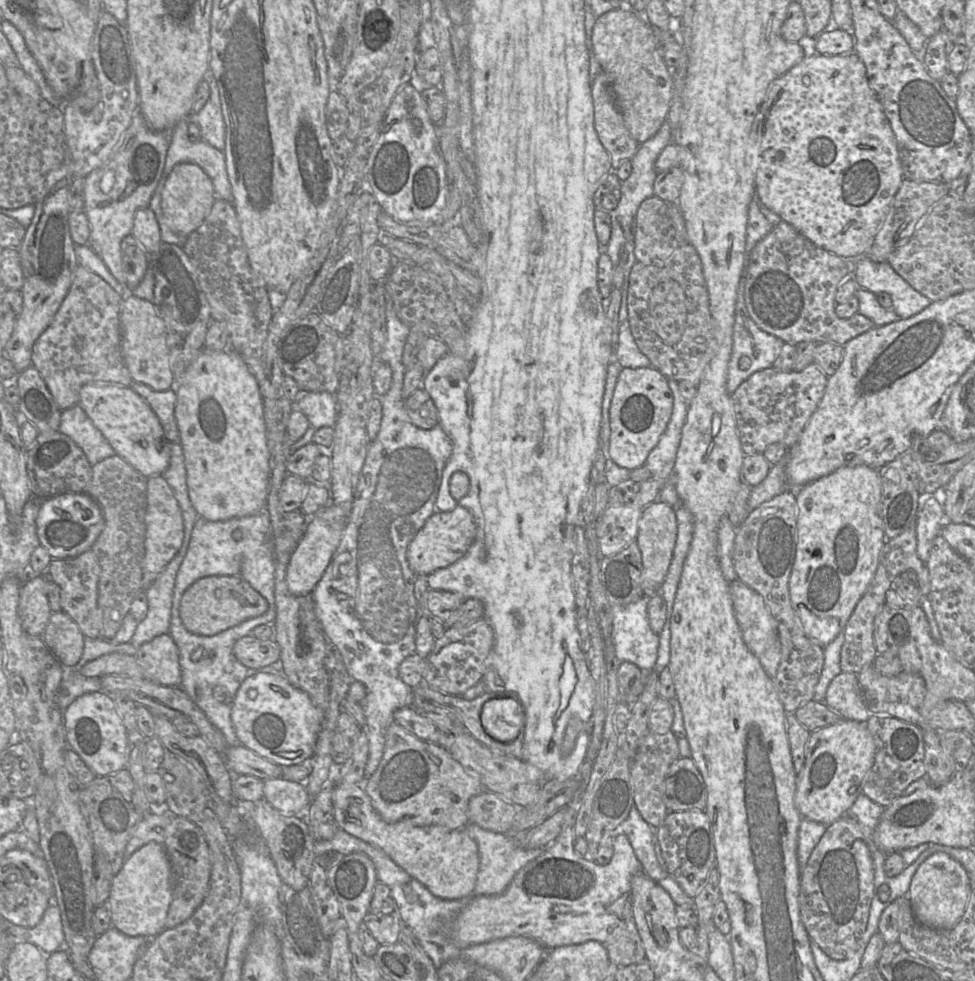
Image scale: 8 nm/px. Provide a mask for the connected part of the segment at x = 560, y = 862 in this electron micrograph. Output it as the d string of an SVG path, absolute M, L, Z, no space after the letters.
M574 823L568 825L544 852L528 862L513 877L508 887L500 894L480 895L471 899L456 916L452 924L451 938L457 946L468 947L510 936L526 936L545 949L559 946L598 941L602 944L617 939L633 918L631 881L643 867L623 833L614 838L613 855L610 862L600 865L596 861L579 855L574 848Z

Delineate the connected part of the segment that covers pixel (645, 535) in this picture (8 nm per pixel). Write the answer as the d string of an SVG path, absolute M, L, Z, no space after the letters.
M653 502L642 509L635 541L642 556L641 587L645 597L660 593L660 587L672 560L676 538L677 519L672 506L663 502Z

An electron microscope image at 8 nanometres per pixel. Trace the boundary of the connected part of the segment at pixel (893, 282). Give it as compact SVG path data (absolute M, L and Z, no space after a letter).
M865 256L856 262L852 276L863 289L874 294L888 293L892 299L893 310L900 319L910 318L932 303L897 274L887 262L875 262Z

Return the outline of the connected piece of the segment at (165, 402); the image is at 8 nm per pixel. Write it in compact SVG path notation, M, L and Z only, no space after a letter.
M133 381L130 387L139 394L157 415L166 439L172 443L180 444L180 432L175 418L177 396L171 388L157 391L146 384Z

